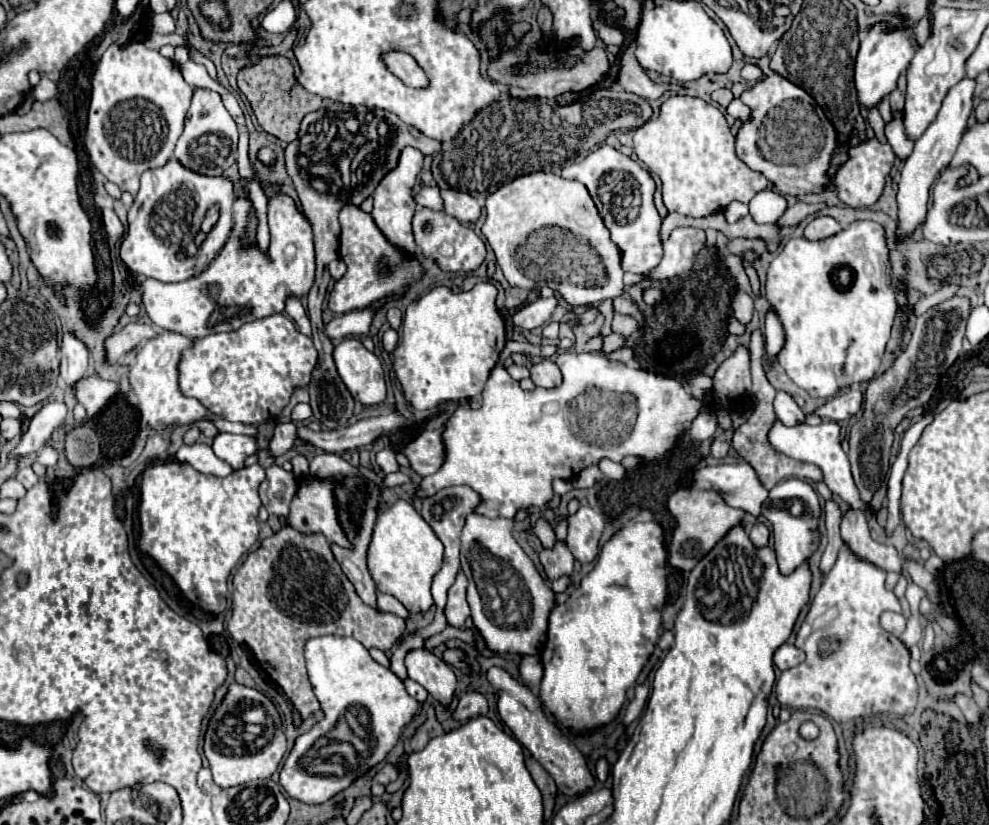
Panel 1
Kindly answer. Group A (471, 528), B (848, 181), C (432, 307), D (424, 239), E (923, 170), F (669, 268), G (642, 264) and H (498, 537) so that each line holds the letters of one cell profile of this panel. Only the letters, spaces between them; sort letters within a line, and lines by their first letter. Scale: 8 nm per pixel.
A H
B
C
D
E
F
G

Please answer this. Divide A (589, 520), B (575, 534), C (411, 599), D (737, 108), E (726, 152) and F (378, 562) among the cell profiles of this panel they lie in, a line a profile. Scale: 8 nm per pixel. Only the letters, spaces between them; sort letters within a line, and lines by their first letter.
A B
C F
D
E

